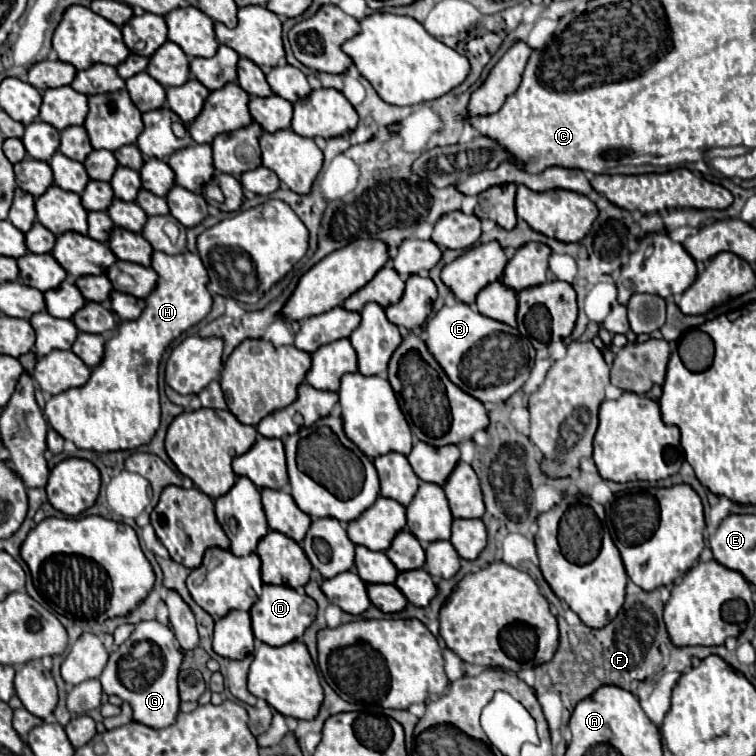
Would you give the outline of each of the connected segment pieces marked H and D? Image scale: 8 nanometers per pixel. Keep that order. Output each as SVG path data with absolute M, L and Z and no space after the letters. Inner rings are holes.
M153 251L151 267L157 273L157 285L143 299L145 309L141 311L141 315L133 321L121 321L117 325L117 333L105 341L101 363L91 367L91 377L85 385L51 395L45 405L45 415L49 417L49 425L63 439L73 441L81 449L93 449L103 453L119 451L119 449L137 449L141 445L147 445L153 439L159 427L159 393L157 393L159 361L173 339L177 339L189 327L197 325L211 311L213 299L207 291L205 267L197 253L185 251L179 255L167 255L161 251Z
M263 585L263 593L257 599L257 603L249 609L249 615L251 615L255 637L267 645L279 647L295 639L301 639L305 629L315 621L317 603L303 591L285 585Z

